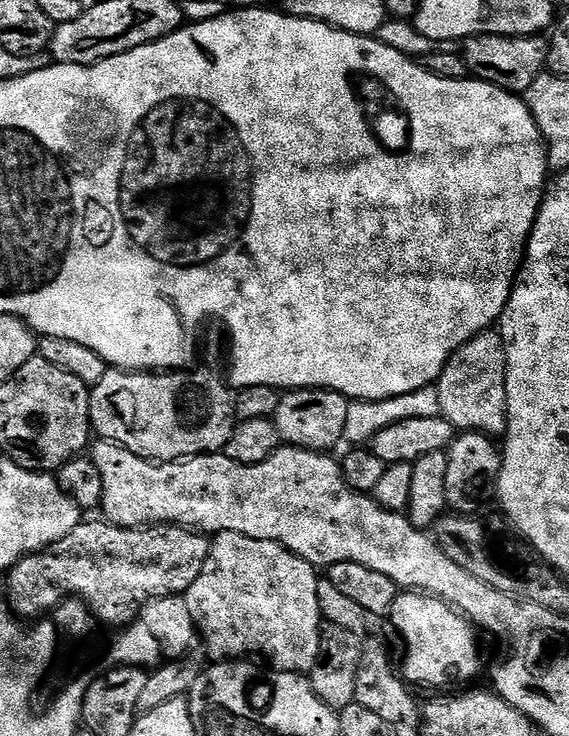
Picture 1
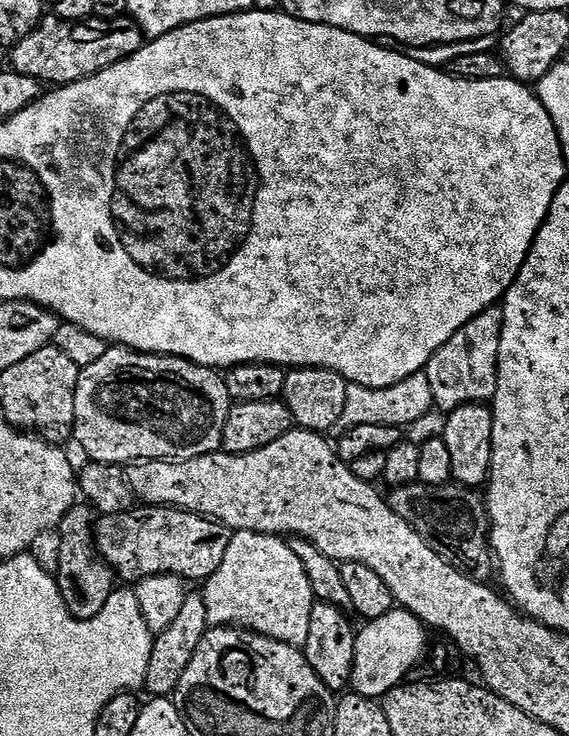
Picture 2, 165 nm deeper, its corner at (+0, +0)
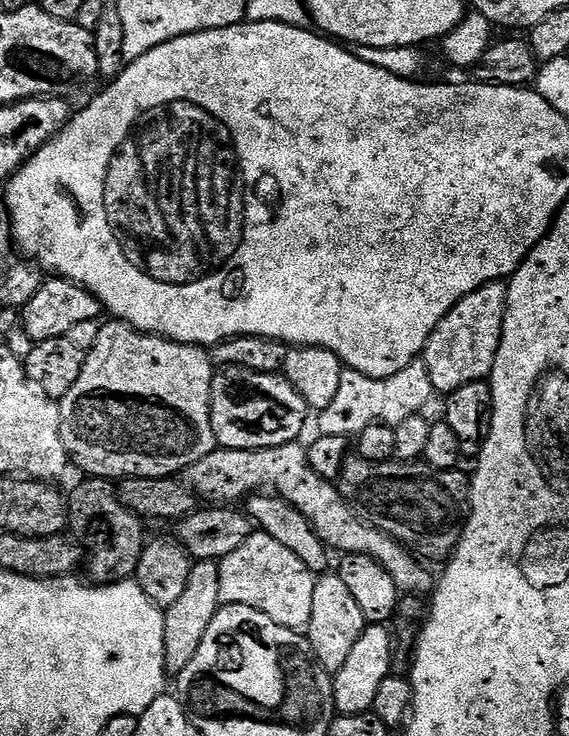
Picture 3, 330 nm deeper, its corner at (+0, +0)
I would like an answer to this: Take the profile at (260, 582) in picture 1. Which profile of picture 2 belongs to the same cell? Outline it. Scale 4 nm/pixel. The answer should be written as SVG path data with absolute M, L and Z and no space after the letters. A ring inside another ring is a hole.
M232 532L222 566L214 570L209 580L203 581L202 591L209 625L217 628L247 628L249 632L257 632L266 638L274 638L278 642L303 649L310 631L310 610L314 597L310 590L310 578L306 578L306 569L287 539L257 532Z

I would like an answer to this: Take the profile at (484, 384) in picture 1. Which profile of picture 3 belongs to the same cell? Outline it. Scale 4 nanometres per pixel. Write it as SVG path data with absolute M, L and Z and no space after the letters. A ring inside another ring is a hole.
M493 282L474 290L474 294L466 294L466 298L438 322L422 353L426 370L430 370L430 382L434 382L437 393L447 394L462 386L470 386L470 382L491 377L507 309L507 283Z

